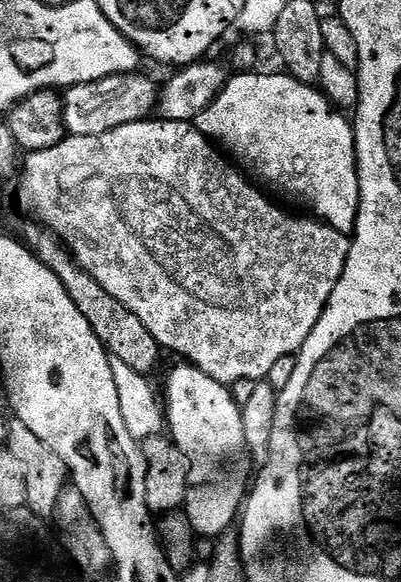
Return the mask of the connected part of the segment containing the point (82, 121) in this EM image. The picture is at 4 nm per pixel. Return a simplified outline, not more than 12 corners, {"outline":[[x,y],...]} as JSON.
{"outline":[[141,72],[71,85],[65,132],[104,135],[145,121],[159,86]]}

